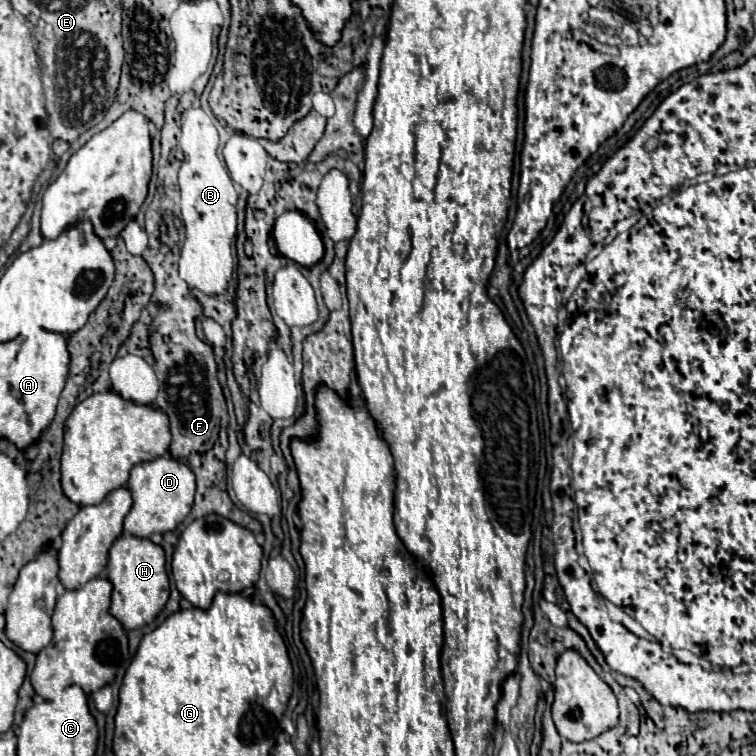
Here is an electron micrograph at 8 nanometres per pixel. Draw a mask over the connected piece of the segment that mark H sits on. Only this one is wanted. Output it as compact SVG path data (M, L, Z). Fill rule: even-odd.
M122 534L108 552L106 568L108 568L106 578L112 582L110 614L122 624L124 630L134 630L150 624L158 616L158 612L164 608L170 594L164 550L158 544L150 542L148 538Z

